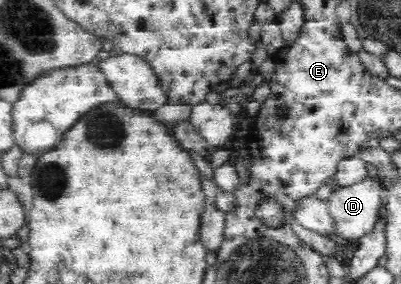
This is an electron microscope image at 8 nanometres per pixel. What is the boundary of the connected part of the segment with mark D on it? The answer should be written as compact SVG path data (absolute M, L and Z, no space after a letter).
M365 176L361 181L350 186L335 186L328 199L328 210L337 226L336 235L345 240L359 240L364 235L374 232L379 222L380 211L384 208L384 188L378 178Z

